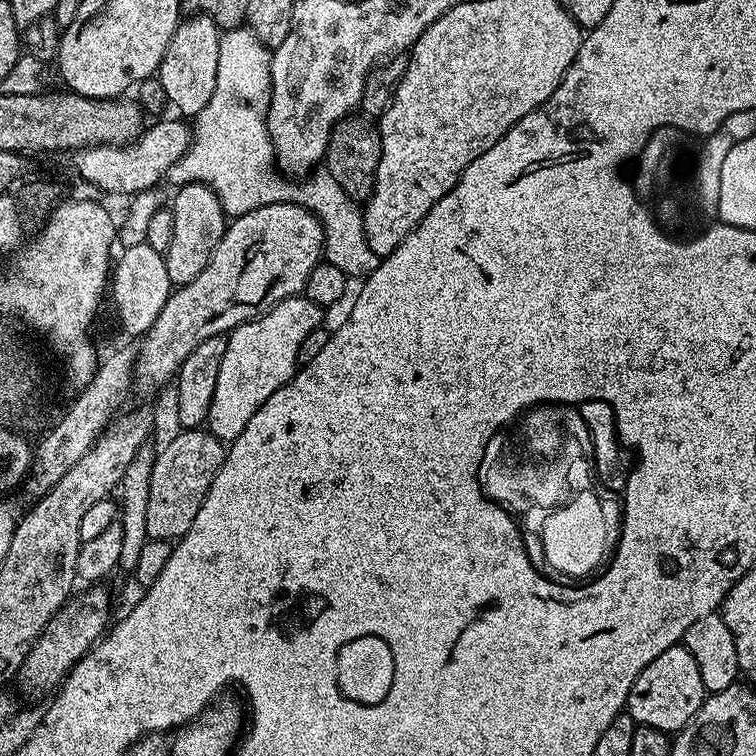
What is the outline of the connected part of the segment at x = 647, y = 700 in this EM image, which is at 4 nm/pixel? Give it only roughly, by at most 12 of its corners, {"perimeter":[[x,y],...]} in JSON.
{"perimeter":[[662,650],[634,678],[626,712],[675,734],[705,695],[690,650]]}

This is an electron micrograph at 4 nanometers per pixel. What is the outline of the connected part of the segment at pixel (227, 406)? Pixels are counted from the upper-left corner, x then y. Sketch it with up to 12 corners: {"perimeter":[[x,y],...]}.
{"perimeter":[[291,296],[227,333],[206,421],[231,442],[298,370],[322,309]]}

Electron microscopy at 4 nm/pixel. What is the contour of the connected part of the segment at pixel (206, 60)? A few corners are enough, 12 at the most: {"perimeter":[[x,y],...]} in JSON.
{"perimeter":[[181,19],[158,81],[194,118],[218,82],[221,25]]}

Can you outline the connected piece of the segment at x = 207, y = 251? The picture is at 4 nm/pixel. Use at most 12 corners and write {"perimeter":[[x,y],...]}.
{"perimeter":[[181,184],[163,253],[179,286],[206,270],[226,217],[205,184]]}

